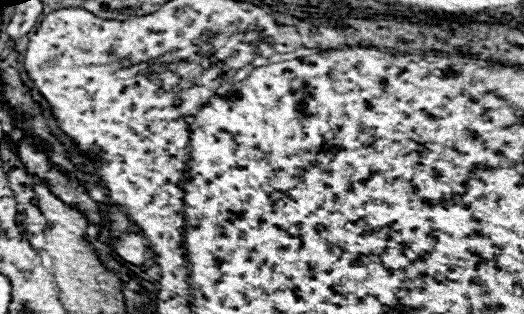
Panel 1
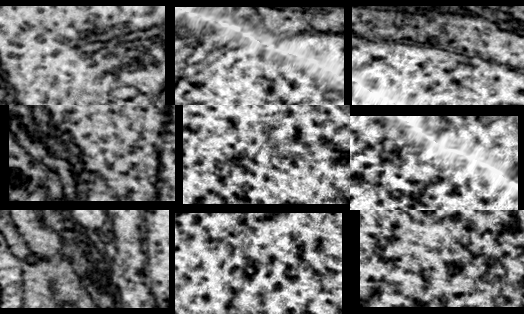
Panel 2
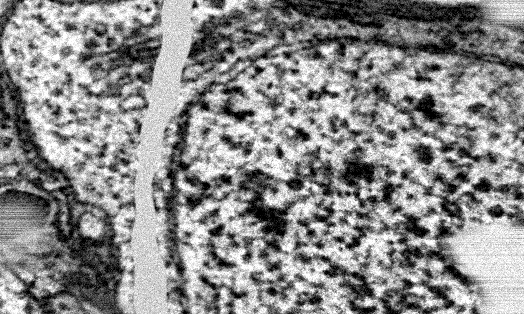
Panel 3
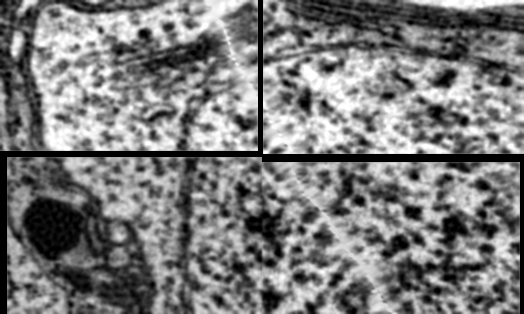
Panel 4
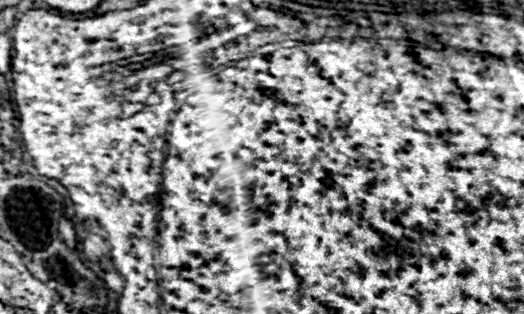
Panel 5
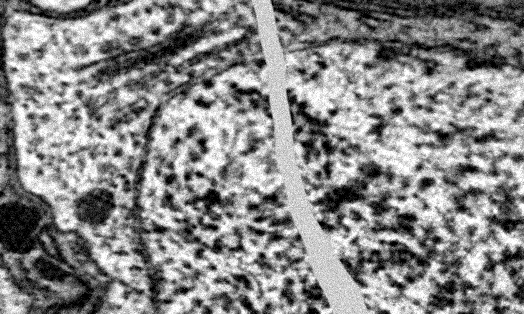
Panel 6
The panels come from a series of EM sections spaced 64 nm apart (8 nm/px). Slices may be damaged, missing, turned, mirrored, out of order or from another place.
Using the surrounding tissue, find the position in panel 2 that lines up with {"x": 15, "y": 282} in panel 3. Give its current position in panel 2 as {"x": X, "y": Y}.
{"x": 8, "y": 258}

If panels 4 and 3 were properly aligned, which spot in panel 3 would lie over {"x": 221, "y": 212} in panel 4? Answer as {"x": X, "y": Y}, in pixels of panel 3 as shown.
{"x": 206, "y": 199}

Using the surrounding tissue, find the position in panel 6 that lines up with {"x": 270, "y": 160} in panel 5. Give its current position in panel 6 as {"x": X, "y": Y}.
{"x": 258, "y": 177}

